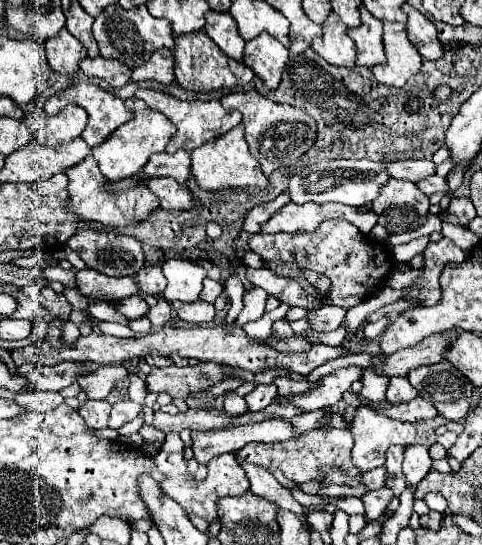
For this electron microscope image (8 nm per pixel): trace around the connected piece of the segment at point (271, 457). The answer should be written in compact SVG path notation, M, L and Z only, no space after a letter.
M307 432L305 438L301 440L287 440L277 444L251 444L237 450L235 456L239 462L251 462L267 468L269 472L279 468L285 474L285 478L297 484L303 484L309 480L323 482L327 470L333 466L339 466L347 476L347 486L355 488L355 486L361 486L363 482L361 482L361 472L351 462L351 448L353 448L351 432L329 432L329 436L321 436L321 432Z

